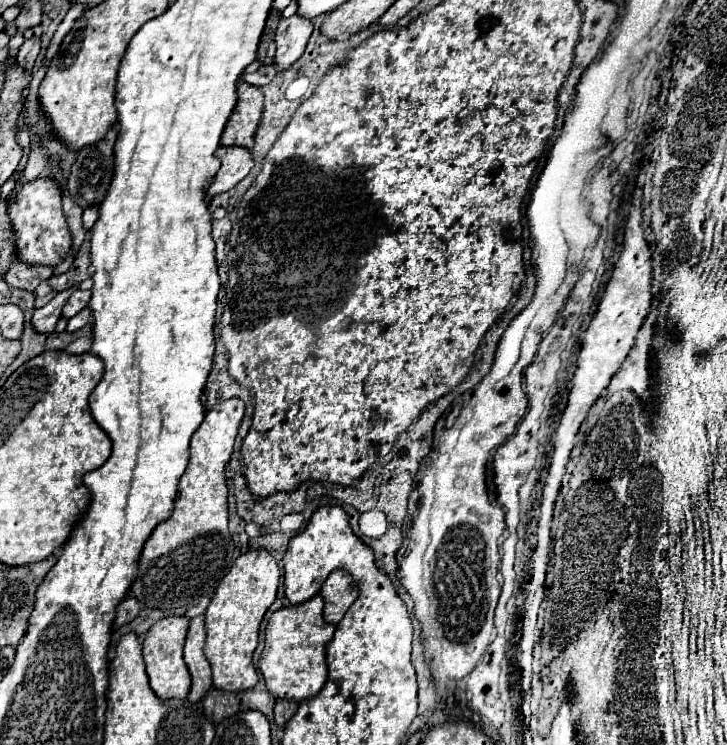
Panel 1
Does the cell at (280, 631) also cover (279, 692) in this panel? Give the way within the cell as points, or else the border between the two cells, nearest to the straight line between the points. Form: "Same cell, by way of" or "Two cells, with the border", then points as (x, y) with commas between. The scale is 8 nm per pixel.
Same cell, by way of (271, 640), (273, 657), (279, 682)

